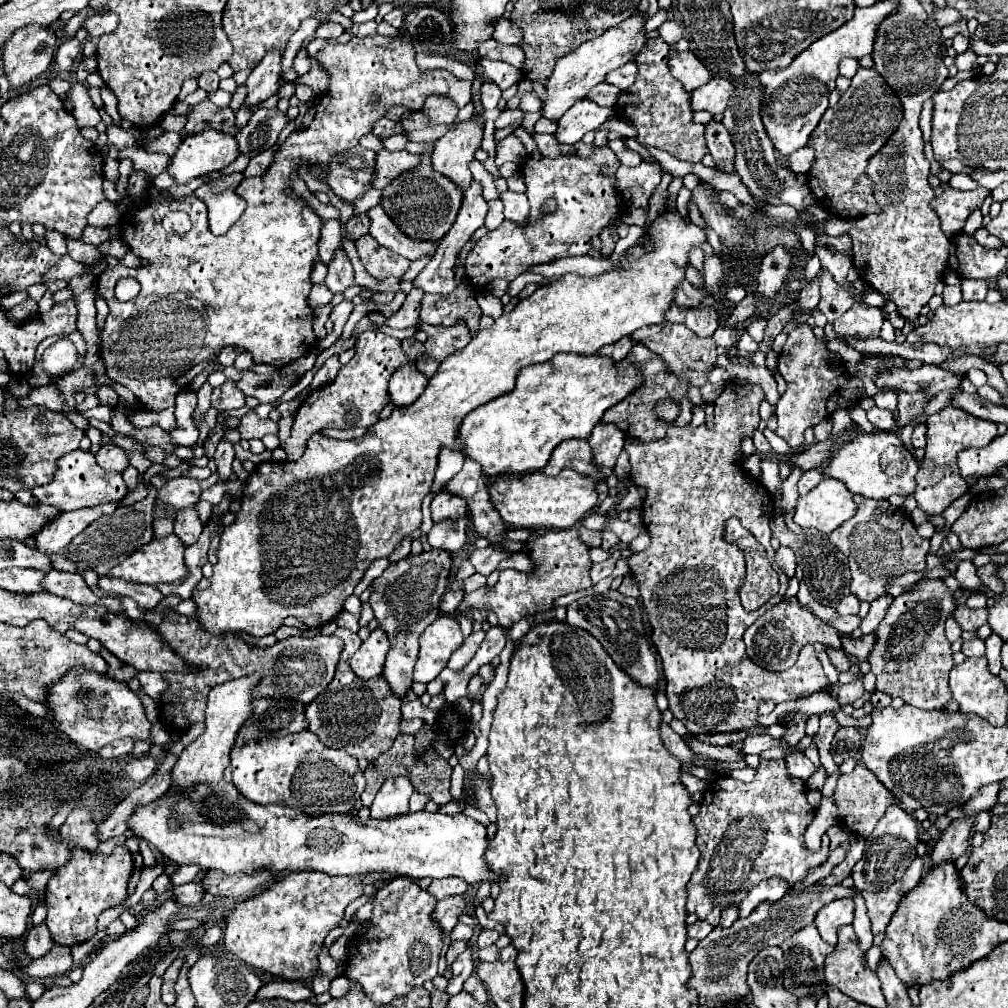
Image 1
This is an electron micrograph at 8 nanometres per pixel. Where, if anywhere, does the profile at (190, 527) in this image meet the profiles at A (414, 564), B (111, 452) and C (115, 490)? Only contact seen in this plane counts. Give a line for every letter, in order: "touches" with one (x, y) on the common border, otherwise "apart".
A: apart
B: apart
C: apart

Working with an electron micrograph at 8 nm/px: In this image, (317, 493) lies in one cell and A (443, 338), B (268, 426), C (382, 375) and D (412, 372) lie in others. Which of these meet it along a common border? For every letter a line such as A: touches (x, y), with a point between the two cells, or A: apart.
A: touches (458, 349)
B: apart
C: touches (305, 449)
D: touches (415, 400)

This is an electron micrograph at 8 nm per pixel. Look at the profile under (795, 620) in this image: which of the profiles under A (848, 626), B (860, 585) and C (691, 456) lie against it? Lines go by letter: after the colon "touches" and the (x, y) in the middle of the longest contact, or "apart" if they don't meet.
A: touches (834, 627)
B: apart
C: touches (759, 665)

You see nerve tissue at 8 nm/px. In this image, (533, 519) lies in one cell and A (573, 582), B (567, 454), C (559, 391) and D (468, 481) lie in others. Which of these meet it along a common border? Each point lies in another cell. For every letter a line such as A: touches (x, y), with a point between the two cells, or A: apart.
A: touches (559, 528)
B: touches (570, 468)
C: touches (515, 474)
D: touches (493, 503)

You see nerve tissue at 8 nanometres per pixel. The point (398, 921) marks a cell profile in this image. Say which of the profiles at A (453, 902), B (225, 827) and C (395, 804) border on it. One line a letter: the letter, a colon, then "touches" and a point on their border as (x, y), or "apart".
A: touches (437, 920)
B: touches (404, 876)
C: apart

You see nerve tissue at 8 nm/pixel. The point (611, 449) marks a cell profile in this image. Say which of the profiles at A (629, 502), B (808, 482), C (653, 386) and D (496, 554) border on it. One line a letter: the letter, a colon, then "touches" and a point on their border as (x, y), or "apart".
A: apart
B: apart
C: touches (615, 425)
D: apart

